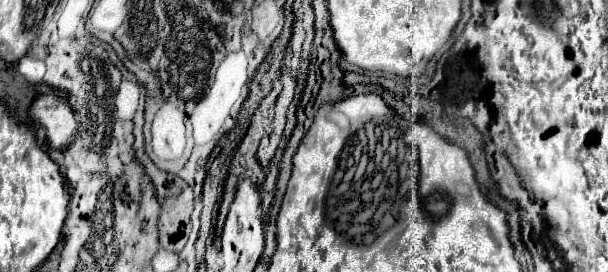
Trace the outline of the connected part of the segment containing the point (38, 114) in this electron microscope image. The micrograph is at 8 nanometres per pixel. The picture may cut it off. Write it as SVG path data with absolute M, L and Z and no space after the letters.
M39 95L31 105L31 115L47 129L51 149L65 151L75 143L79 123L65 99L57 95Z

